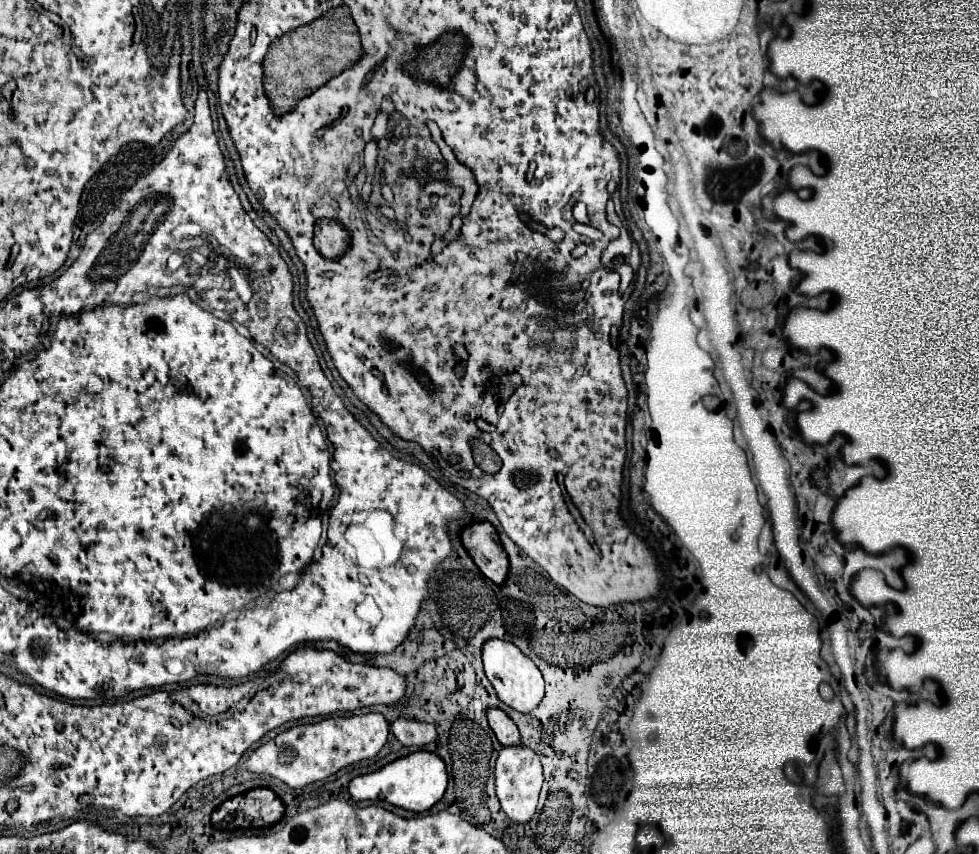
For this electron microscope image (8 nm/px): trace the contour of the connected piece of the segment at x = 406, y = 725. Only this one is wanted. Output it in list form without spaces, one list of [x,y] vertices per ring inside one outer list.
[[[399,717],[399,719],[395,719],[391,723],[391,731],[399,739],[399,743],[403,743],[403,745],[423,747],[423,745],[427,745],[427,743],[437,739],[435,725],[421,723],[421,721],[415,721],[415,719]]]

